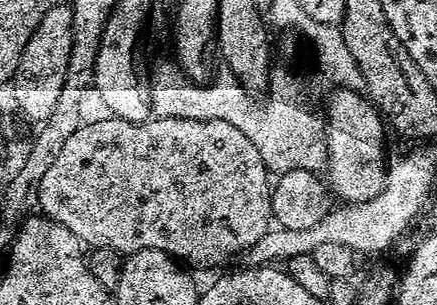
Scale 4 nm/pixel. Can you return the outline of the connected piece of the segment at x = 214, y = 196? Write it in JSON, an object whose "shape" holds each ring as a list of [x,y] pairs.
{"shape":[[[104,117],[105,119],[97,119],[94,123],[86,122],[77,132],[72,133],[71,137],[64,142],[63,149],[60,150],[59,157],[52,162],[51,169],[43,174],[43,179],[37,184],[37,205],[40,214],[47,219],[54,219],[59,225],[63,225],[67,229],[71,229],[71,233],[75,233],[75,237],[79,237],[82,244],[86,248],[92,249],[94,247],[106,247],[112,251],[120,251],[122,253],[132,253],[135,251],[142,251],[143,249],[155,249],[167,253],[174,260],[180,261],[182,264],[190,263],[193,267],[217,267],[220,263],[228,261],[232,255],[240,256],[242,253],[249,250],[251,245],[255,245],[255,241],[259,241],[259,237],[263,237],[271,229],[271,224],[274,222],[273,218],[273,187],[271,180],[271,172],[265,167],[263,157],[259,153],[259,149],[255,149],[255,145],[251,145],[251,137],[247,137],[247,133],[239,133],[239,129],[235,129],[235,125],[231,125],[225,121],[195,121],[194,119],[158,119],[156,117],[150,118],[143,123],[132,123],[131,121],[123,121],[116,117]]]}

